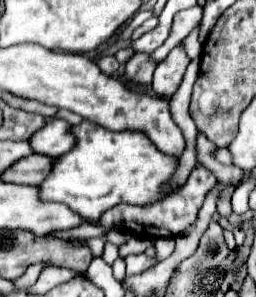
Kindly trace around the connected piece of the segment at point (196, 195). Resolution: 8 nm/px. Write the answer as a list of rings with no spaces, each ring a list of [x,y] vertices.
[[[195,167],[193,175],[189,177],[189,181],[179,191],[167,195],[159,203],[151,203],[151,205],[145,205],[145,207],[139,207],[139,205],[113,207],[111,211],[107,211],[107,215],[103,215],[99,225],[103,225],[105,229],[115,229],[115,227],[125,229],[125,231],[135,233],[135,235],[147,231],[147,235],[151,235],[151,237],[175,237],[175,235],[183,233],[197,219],[197,213],[199,213],[199,209],[203,205],[205,195],[215,185],[217,185],[217,177],[209,169]]]

